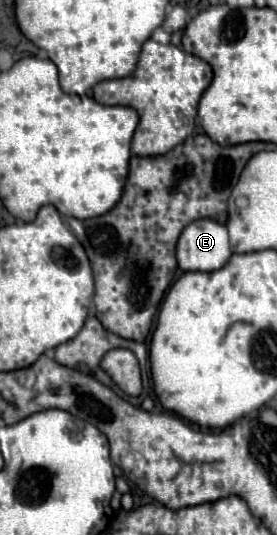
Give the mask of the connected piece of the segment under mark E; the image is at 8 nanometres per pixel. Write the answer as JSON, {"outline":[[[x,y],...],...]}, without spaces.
{"outline":[[[215,220],[191,222],[177,242],[177,264],[183,272],[213,272],[231,256],[227,228]]]}

